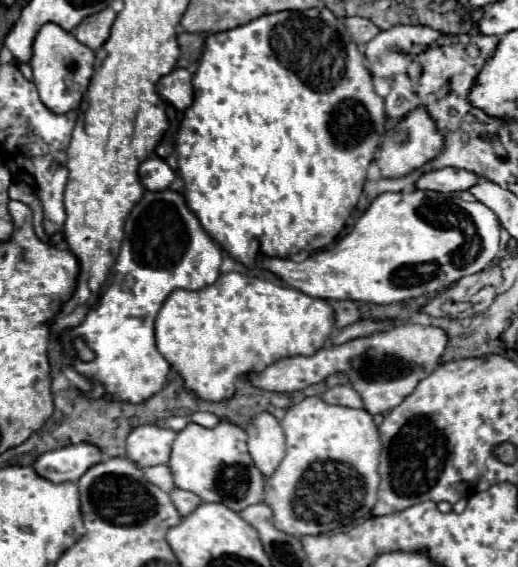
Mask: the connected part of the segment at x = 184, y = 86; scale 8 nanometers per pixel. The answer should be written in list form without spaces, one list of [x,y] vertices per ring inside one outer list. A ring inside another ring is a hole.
[[[174,68],[156,84],[156,92],[178,110],[186,110],[192,102],[190,78],[192,72],[188,72],[186,68]]]

